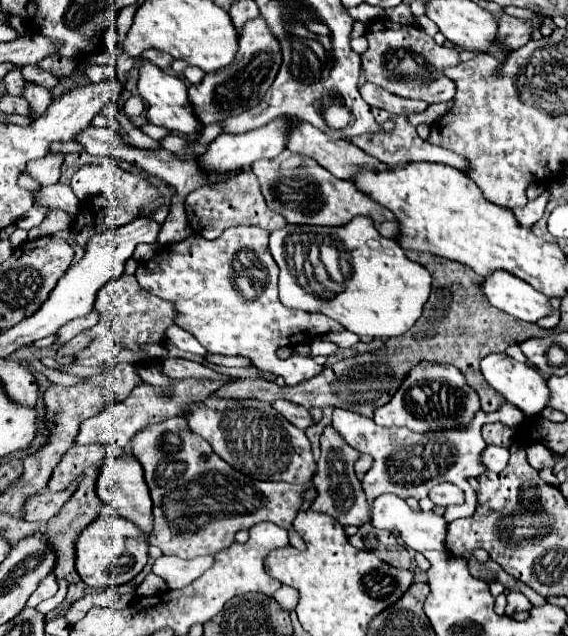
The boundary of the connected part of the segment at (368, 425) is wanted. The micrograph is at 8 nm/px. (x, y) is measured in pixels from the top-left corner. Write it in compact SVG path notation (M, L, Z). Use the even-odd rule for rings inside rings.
M505 402L497 412L477 412L477 418L473 418L473 424L465 430L453 430L453 432L429 432L429 434L415 434L409 428L397 428L397 426L377 426L371 418L365 418L361 414L335 408L333 410L333 426L341 432L341 436L361 454L369 454L373 458L373 466L367 472L367 500L377 498L379 494L395 494L403 500L407 498L427 498L429 490L441 482L453 482L465 492L465 502L461 506L448 506L443 515L447 522L453 522L455 518L467 518L475 514L477 494L469 486L469 476L479 476L485 472L485 466L479 462L481 450L487 446L481 438L481 426L489 422L503 422L510 424L512 429L520 428L525 422L525 416L521 410L517 410L510 402Z

